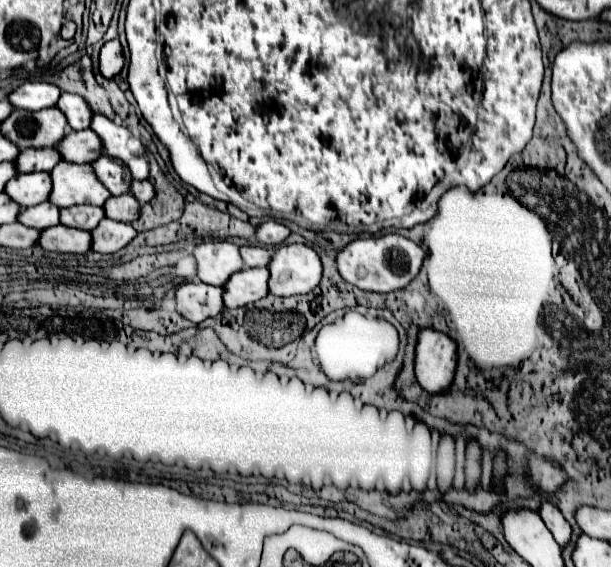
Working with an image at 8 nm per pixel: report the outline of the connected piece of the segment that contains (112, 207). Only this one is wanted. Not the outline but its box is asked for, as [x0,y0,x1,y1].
[103,193,141,223]

